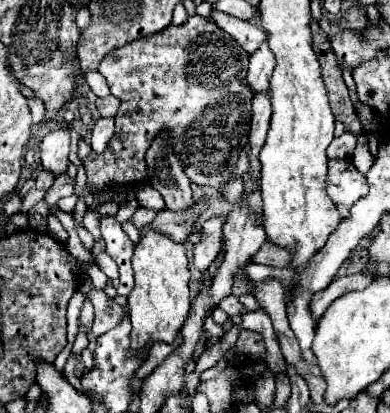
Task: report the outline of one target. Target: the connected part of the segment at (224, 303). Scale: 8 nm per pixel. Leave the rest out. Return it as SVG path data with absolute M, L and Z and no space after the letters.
M225 296L225 298L219 302L219 308L221 308L223 312L227 312L229 316L241 312L241 304L239 304L237 296Z

